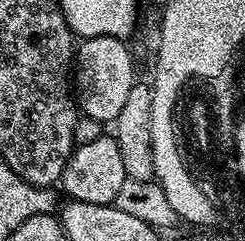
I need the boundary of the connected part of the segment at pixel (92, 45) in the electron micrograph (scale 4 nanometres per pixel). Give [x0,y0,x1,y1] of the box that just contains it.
[76,37,136,125]

